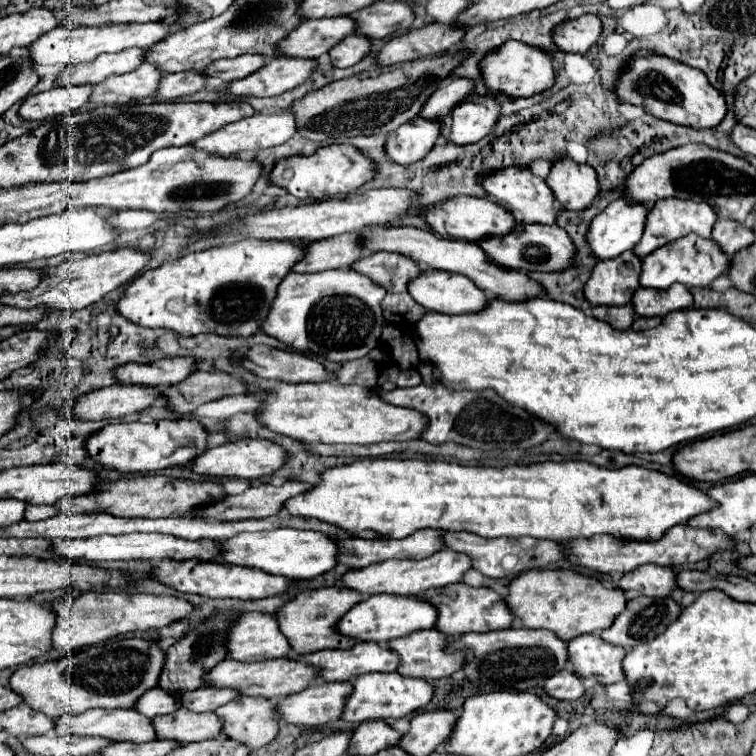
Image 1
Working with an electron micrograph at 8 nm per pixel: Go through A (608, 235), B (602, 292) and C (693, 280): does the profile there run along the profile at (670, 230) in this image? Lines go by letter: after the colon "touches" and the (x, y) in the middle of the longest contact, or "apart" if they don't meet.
A: touches (643, 228)
B: touches (636, 254)
C: touches (676, 240)

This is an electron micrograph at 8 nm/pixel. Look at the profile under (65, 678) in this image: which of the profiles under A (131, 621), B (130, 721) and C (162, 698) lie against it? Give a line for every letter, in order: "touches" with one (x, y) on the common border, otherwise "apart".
A: touches (92, 645)
B: touches (94, 708)
C: touches (142, 694)

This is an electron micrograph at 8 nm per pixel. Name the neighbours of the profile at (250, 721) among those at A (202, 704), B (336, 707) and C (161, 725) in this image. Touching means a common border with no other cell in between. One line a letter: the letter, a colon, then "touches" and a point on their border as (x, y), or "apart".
A: touches (227, 702)
B: touches (276, 714)
C: touches (220, 722)

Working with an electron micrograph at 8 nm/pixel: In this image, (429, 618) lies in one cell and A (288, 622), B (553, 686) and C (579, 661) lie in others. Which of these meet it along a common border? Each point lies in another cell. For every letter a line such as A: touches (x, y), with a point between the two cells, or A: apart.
A: touches (340, 620)
B: apart
C: apart

